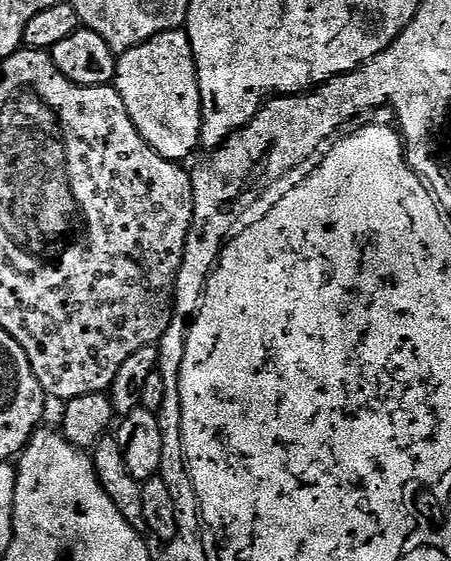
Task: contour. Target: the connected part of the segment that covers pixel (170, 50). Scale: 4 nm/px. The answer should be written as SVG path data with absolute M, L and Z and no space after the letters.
M183 28L171 29L154 35L149 41L130 51L119 54L114 88L122 95L122 103L126 103L126 111L134 127L138 127L142 139L146 139L150 148L162 155L166 161L187 162L187 157L200 145L200 92L187 32Z

